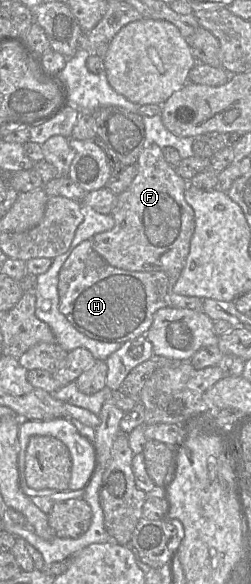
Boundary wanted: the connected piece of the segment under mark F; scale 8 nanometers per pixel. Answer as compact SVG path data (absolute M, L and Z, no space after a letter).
M147 144L135 165L137 172L133 181L117 196L111 211L113 228L94 235L91 238L92 247L108 264L116 268L165 272L170 278L169 306L202 311L203 299L172 291L185 265L195 228L194 211L185 199L188 181L177 174L175 167L166 160L163 149L156 144Z

